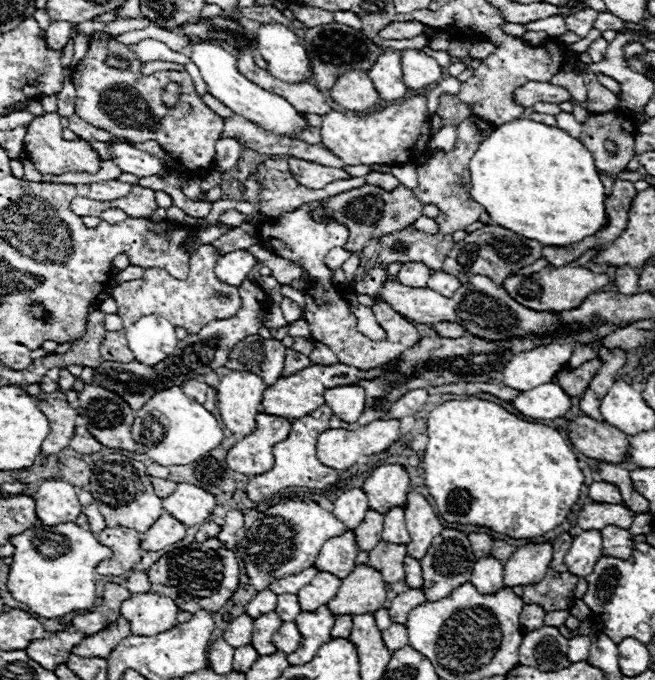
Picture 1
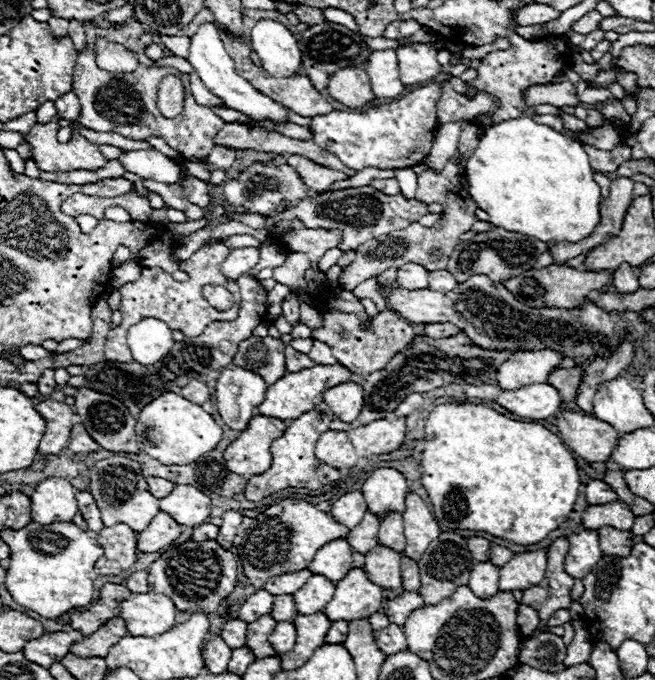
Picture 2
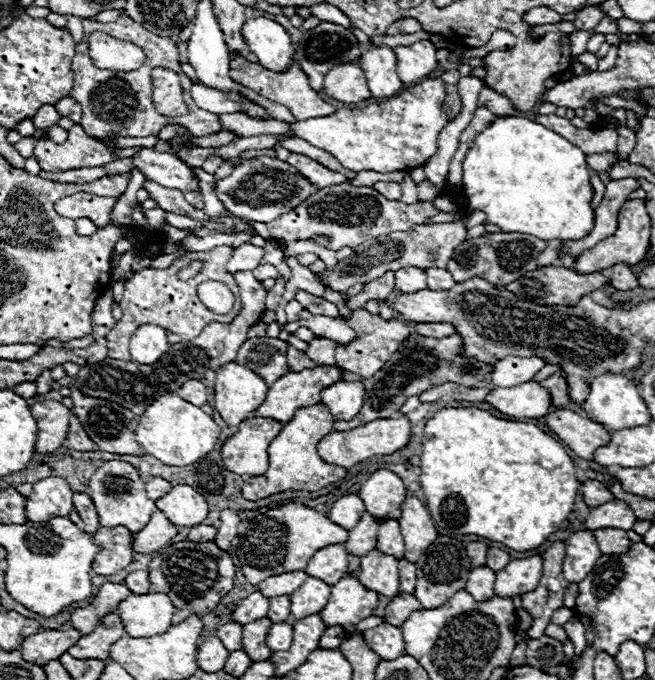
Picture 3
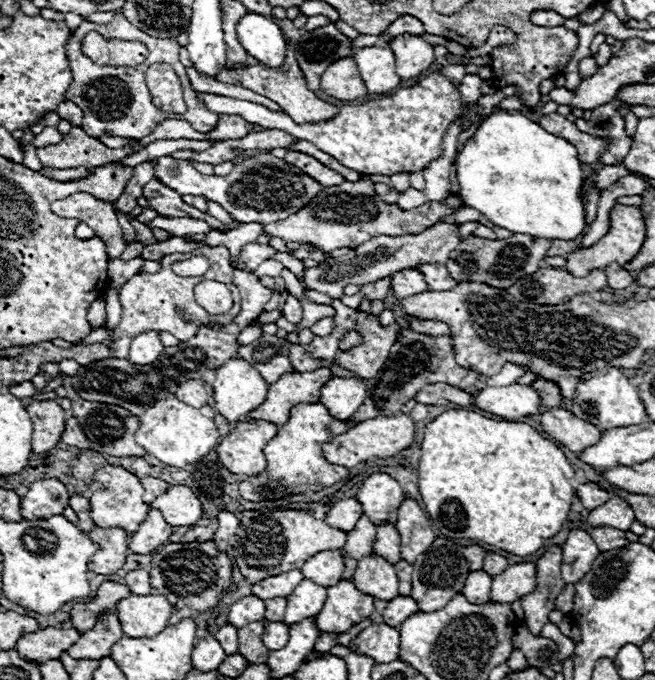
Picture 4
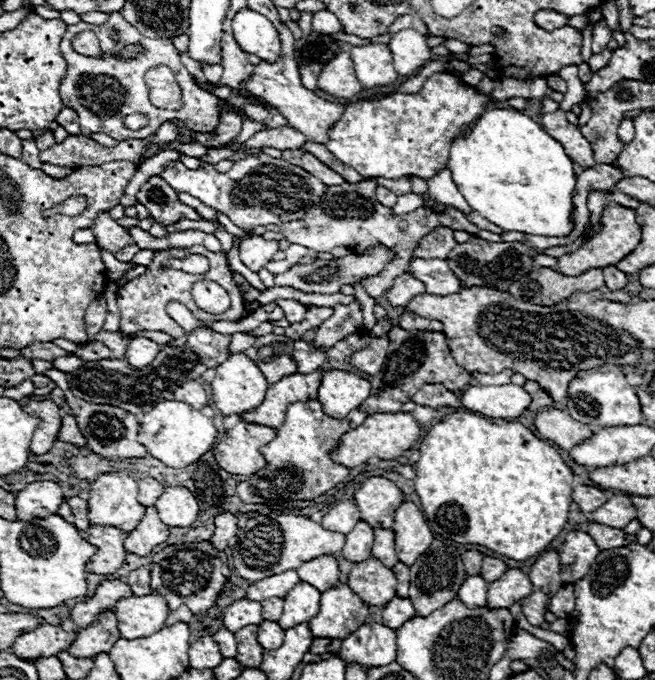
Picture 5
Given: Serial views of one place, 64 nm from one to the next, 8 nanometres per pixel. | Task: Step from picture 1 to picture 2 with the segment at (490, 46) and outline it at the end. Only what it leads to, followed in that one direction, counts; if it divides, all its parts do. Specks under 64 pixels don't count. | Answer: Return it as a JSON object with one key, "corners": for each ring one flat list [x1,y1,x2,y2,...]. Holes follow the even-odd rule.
{"corners":[[485,44,482,46,469,46,463,50,462,56,467,59,480,60,493,50,494,48,491,44]]}

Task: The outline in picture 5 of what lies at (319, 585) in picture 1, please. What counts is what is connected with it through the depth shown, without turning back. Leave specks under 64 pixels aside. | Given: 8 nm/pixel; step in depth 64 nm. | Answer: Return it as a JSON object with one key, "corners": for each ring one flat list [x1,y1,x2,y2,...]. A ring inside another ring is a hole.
{"corners":[[298,582,288,592,288,596,284,596,284,608,278,624,284,630,288,630,292,626,308,622,312,616,318,614,318,608,320,608,320,592,304,582]]}

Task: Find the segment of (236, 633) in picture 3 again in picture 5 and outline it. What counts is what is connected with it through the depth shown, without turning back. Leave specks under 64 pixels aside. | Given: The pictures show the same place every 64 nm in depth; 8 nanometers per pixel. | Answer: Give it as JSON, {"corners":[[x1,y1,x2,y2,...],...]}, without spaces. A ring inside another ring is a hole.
{"corners":[[222,628,212,638,216,640,222,658,234,658,236,656,236,640,234,640,234,634,230,630]]}

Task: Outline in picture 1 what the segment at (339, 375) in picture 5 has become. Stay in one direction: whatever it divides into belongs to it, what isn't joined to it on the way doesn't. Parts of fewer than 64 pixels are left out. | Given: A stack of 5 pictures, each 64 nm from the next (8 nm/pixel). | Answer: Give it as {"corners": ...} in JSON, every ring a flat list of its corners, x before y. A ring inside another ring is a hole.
{"corners":[[336,386,336,388,328,388,324,392,324,400,326,406,330,406,330,410,344,422,352,424,360,418,362,410,364,410,364,402,366,402,366,394,364,388,360,386]]}

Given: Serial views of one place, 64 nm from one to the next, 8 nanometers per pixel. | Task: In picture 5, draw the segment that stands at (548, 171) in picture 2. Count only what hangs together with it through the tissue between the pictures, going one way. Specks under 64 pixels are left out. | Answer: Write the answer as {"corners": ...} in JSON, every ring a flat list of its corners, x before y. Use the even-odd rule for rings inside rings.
{"corners":[[492,108,490,112,484,112,468,132,462,132,452,142,448,168,452,172,456,188,466,198,468,206,480,212,492,224,504,230,540,236,564,236,572,230,570,210,572,190,576,184,572,160,564,154,560,142,548,136,540,124,536,124,522,112,514,108]]}

